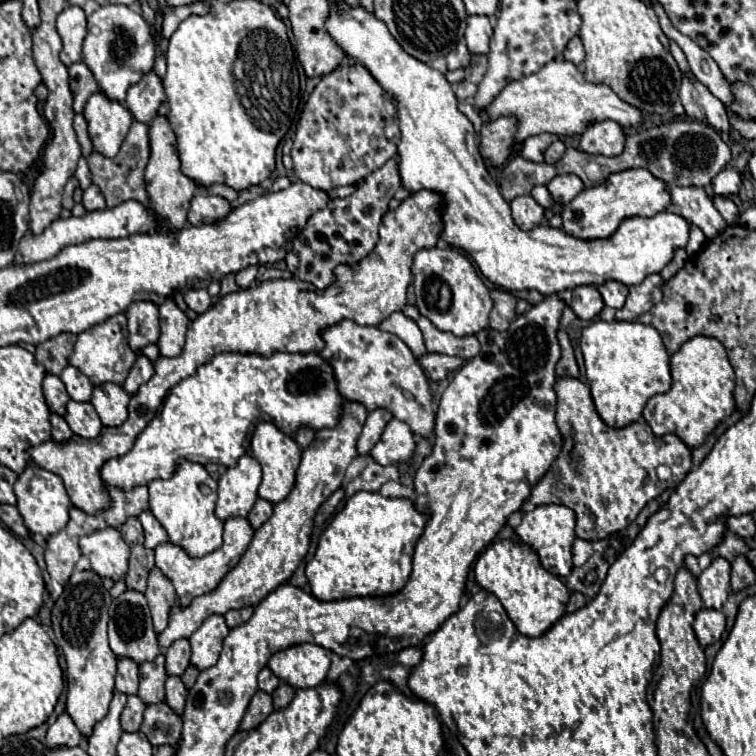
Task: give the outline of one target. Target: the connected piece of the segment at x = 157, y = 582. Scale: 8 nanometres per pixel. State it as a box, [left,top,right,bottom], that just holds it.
[146,566,176,634]

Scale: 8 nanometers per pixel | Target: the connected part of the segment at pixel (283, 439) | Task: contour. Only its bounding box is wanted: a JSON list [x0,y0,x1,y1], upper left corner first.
[252,422,302,504]

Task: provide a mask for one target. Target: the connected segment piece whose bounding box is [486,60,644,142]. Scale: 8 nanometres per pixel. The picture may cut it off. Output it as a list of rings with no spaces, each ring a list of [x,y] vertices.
[[[552,60],[544,64],[538,72],[510,82],[498,98],[486,108],[488,118],[500,116],[516,116],[518,132],[516,140],[524,142],[528,136],[536,136],[542,132],[558,134],[558,136],[574,136],[582,134],[590,124],[602,120],[614,120],[622,128],[638,128],[642,124],[642,110],[620,100],[610,86],[592,84],[584,78],[584,74],[568,60]]]

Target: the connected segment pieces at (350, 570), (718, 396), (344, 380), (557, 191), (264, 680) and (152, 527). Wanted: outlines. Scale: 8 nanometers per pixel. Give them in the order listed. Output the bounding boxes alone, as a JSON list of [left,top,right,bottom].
[[306,492,428,600],[644,336,734,448],[318,320,434,438],[548,174,584,204],[258,666,280,694],[138,510,168,548]]

